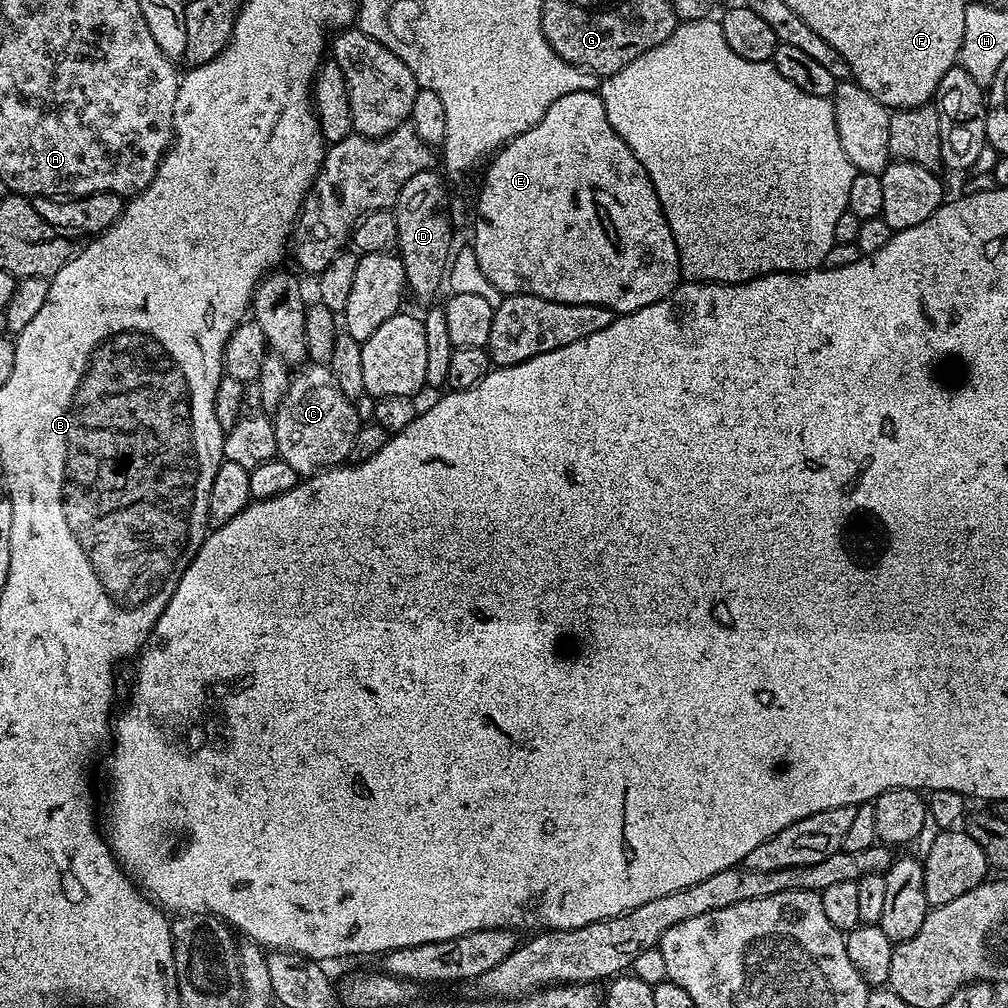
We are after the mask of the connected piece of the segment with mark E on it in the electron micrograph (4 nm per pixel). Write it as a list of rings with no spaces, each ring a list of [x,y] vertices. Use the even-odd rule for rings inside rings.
[[[575,92],[574,94],[566,94],[566,98],[558,98],[558,102],[554,102],[554,106],[550,106],[550,110],[546,110],[542,122],[538,122],[533,128],[521,134],[521,136],[516,136],[508,141],[507,144],[503,145],[503,147],[491,157],[490,162],[492,162],[492,165],[489,166],[488,173],[484,176],[484,185],[480,188],[480,197],[476,200],[476,212],[474,208],[474,214],[478,216],[476,220],[476,240],[474,240],[474,247],[477,252],[478,265],[481,266],[482,274],[490,280],[498,291],[503,294],[525,292],[526,294],[534,294],[535,296],[541,296],[547,300],[562,302],[563,304],[593,304],[594,306],[609,308],[614,314],[623,314],[625,312],[633,312],[634,310],[642,310],[642,306],[650,306],[654,302],[666,299],[666,297],[672,295],[672,292],[681,283],[682,273],[680,270],[680,259],[678,258],[678,246],[674,242],[674,234],[662,214],[662,206],[658,202],[658,194],[654,190],[654,182],[650,182],[650,174],[646,174],[642,162],[638,162],[638,158],[634,158],[630,146],[626,146],[624,139],[610,126],[610,118],[606,114],[604,104],[600,101],[600,97],[596,92]]]

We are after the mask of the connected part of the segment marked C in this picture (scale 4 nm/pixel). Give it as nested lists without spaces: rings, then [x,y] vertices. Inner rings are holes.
[[[313,363],[301,367],[293,375],[286,398],[282,398],[282,406],[276,408],[272,420],[279,459],[290,462],[301,478],[343,465],[352,455],[354,438],[362,423],[356,407],[338,390],[338,382],[328,367]]]

